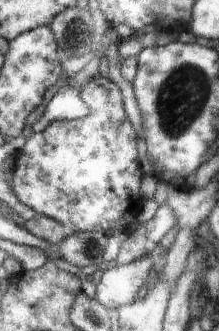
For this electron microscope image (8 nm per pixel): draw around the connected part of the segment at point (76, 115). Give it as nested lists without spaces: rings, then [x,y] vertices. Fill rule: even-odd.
[[[68,82],[60,88],[46,106],[42,118],[32,127],[34,133],[40,133],[55,121],[72,121],[80,119],[88,113],[87,107],[80,99],[79,92],[73,89]]]

